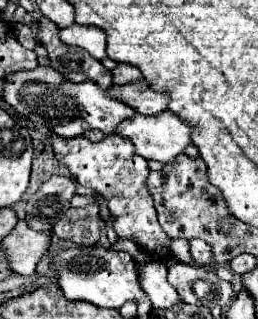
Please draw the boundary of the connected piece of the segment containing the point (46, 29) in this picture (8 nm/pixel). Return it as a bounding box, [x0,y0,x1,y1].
[38,18,112,90]

